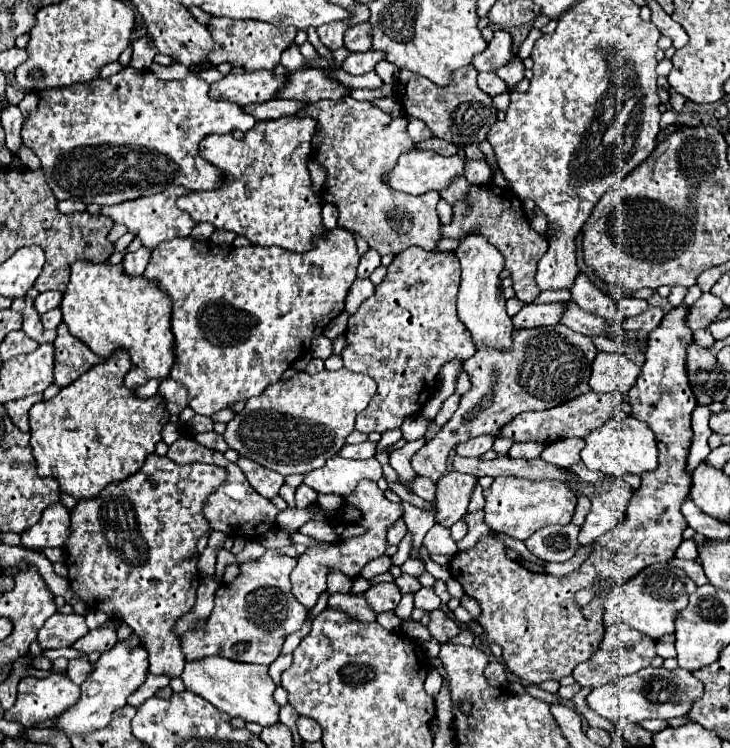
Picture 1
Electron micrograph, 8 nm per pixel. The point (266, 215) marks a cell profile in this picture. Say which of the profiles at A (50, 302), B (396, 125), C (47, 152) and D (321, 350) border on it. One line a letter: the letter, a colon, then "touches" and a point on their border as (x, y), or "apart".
A: apart
B: touches (314, 130)
C: touches (211, 162)
D: apart

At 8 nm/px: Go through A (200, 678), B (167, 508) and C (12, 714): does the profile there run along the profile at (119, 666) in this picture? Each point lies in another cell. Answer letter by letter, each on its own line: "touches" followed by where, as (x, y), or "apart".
A: apart
B: touches (144, 647)
C: touches (73, 705)

